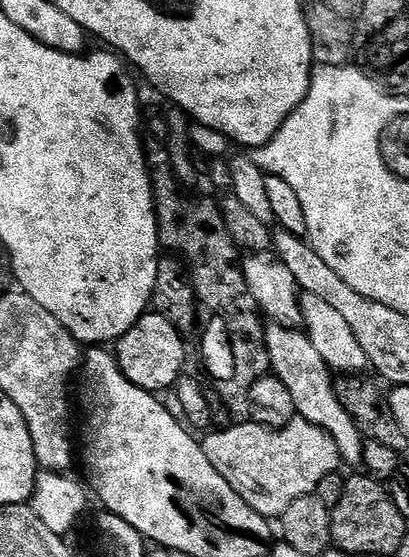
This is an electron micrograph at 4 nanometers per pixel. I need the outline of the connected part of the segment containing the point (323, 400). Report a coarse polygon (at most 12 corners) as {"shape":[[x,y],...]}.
{"shape":[[269,323],[271,371],[297,417],[359,465],[364,440],[307,332]]}

